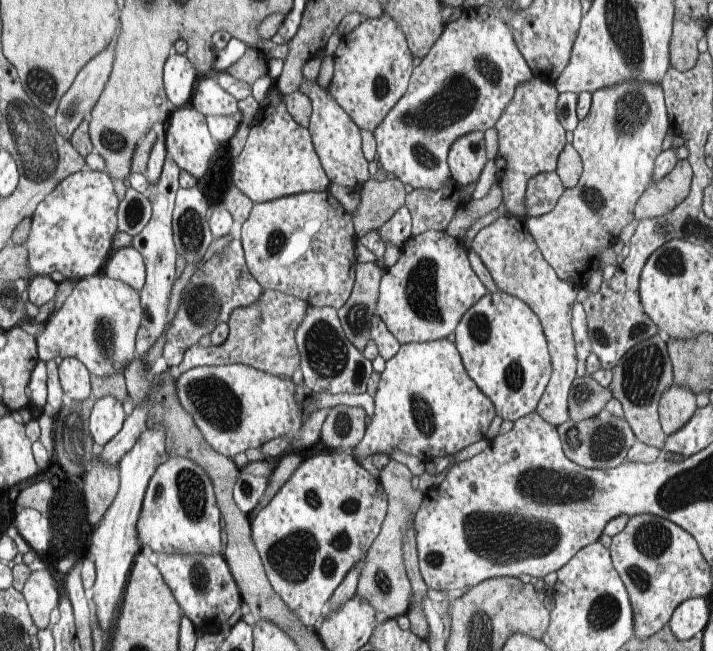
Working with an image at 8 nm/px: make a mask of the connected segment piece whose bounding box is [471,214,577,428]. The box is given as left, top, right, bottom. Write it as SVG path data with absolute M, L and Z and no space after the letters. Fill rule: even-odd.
M500 215L492 224L477 231L476 236L473 237L471 251L478 254L478 258L484 263L484 266L491 271L491 276L500 291L523 299L542 320L544 330L547 331L548 346L551 349L552 378L550 378L551 384L548 385L547 392L543 394L543 398L539 402L537 411L539 415L543 415L544 419L552 423L552 426L556 426L556 428L562 426L569 419L568 397L572 382L574 382L574 372L576 372L575 338L572 338L572 326L570 326L574 323L570 322L570 318L572 318L572 304L576 300L577 288L572 290L570 282L564 282L557 277L554 268L543 257L539 244L536 243L531 231L526 228L526 221L516 215Z

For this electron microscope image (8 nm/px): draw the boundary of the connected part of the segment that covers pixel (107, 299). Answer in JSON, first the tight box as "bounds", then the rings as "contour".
{"bounds":[35,272,143,376],"contour":[[[104,272],[79,279],[60,310],[47,317],[44,330],[35,337],[38,356],[45,363],[58,356],[76,358],[94,376],[124,372],[137,356],[135,342],[143,324],[142,309],[139,291],[121,280],[108,278]]]}

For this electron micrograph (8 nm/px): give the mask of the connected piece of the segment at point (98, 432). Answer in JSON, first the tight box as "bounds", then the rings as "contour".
{"bounds":[88,394,125,448],"contour":[[[108,394],[95,401],[88,426],[94,445],[102,448],[111,438],[114,438],[123,427],[125,418],[122,402],[116,400],[114,396]]]}

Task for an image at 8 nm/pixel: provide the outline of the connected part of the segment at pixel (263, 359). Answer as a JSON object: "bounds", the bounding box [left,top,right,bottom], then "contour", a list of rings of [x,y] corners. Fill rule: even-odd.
{"bounds":[178,290,309,378],"contour":[[[263,290],[262,296],[250,306],[237,308],[230,314],[229,335],[220,345],[195,345],[178,365],[178,374],[192,370],[192,366],[228,366],[244,363],[256,367],[256,370],[276,376],[292,378],[302,364],[296,333],[300,325],[307,320],[309,310],[307,302],[296,296],[284,294],[278,290]]]}

